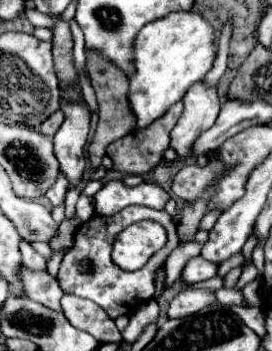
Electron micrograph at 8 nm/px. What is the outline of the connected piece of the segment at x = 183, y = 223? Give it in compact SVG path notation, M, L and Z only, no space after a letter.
M206 197L202 201L196 201L194 205L184 205L182 209L182 217L178 221L178 235L180 235L180 243L186 241L194 241L194 235L198 231L198 223L202 221L206 211Z

